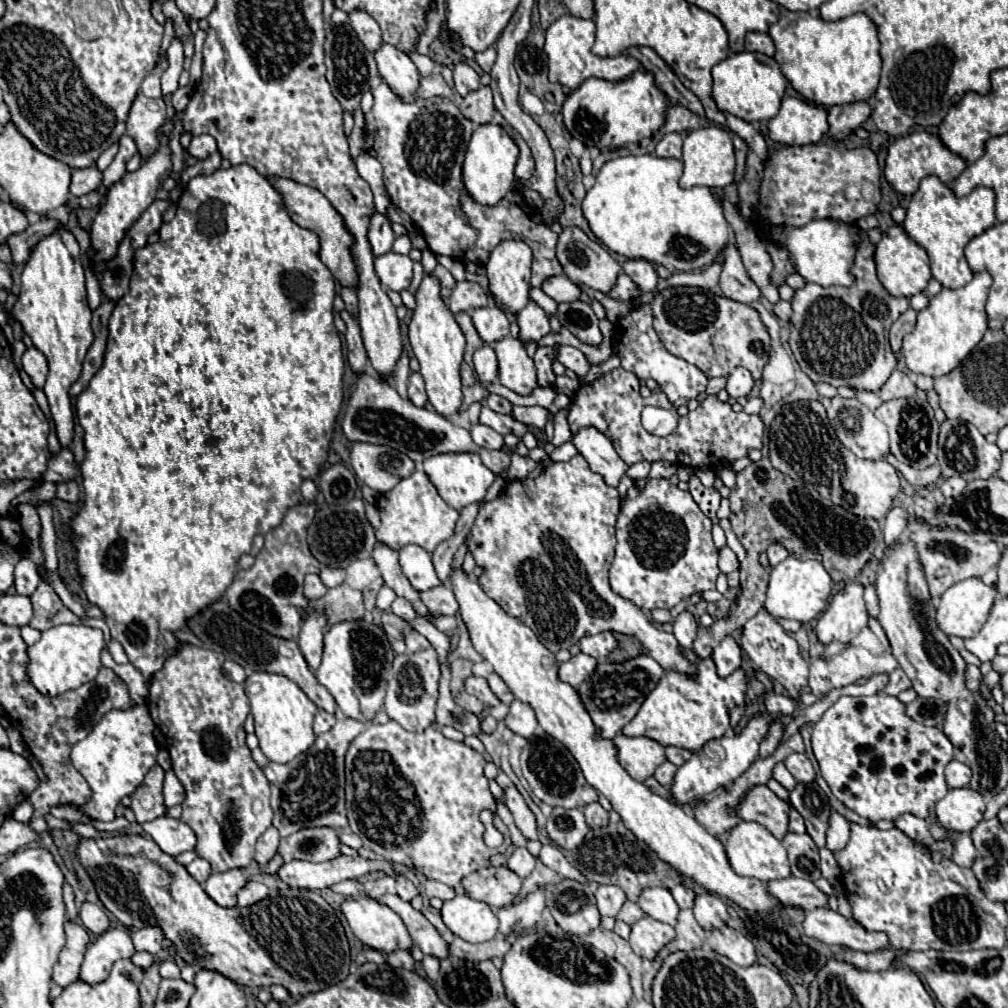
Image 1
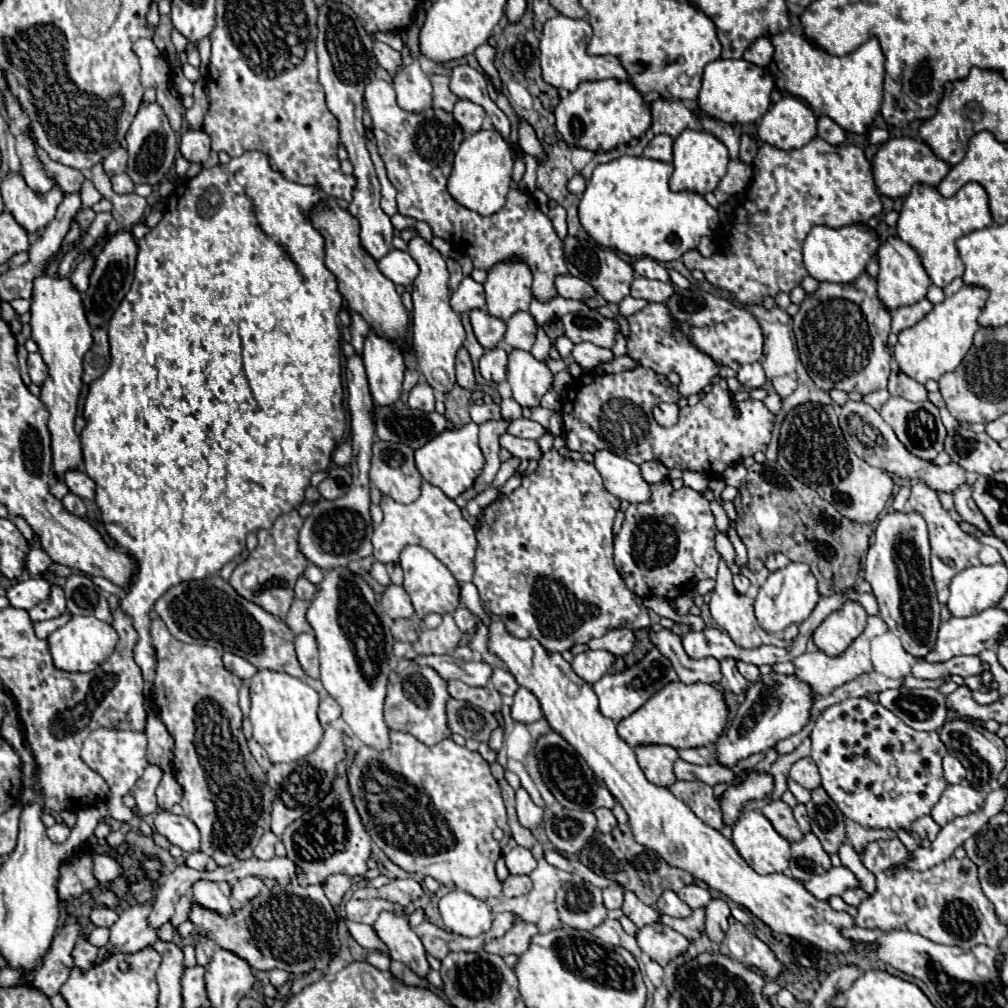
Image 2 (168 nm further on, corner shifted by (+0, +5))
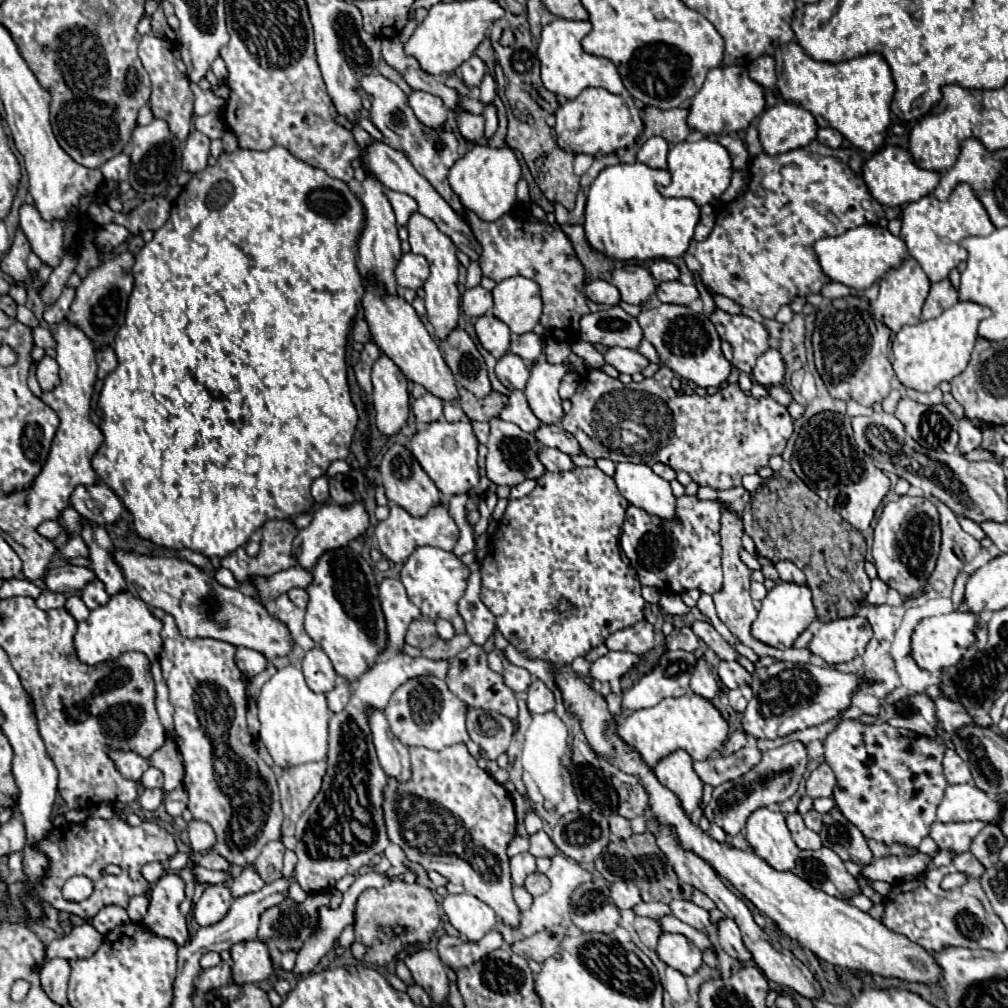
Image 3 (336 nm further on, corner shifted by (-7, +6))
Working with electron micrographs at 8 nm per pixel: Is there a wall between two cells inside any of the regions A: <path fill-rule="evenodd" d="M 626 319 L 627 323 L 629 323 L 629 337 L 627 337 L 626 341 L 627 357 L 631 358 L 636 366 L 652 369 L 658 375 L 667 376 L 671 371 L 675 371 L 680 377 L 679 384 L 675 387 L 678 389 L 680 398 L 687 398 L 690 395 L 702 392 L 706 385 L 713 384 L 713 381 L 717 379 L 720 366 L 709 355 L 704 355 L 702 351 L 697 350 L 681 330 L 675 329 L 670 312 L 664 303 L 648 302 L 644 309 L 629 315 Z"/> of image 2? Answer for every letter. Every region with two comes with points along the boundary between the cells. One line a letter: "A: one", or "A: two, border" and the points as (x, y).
A: one

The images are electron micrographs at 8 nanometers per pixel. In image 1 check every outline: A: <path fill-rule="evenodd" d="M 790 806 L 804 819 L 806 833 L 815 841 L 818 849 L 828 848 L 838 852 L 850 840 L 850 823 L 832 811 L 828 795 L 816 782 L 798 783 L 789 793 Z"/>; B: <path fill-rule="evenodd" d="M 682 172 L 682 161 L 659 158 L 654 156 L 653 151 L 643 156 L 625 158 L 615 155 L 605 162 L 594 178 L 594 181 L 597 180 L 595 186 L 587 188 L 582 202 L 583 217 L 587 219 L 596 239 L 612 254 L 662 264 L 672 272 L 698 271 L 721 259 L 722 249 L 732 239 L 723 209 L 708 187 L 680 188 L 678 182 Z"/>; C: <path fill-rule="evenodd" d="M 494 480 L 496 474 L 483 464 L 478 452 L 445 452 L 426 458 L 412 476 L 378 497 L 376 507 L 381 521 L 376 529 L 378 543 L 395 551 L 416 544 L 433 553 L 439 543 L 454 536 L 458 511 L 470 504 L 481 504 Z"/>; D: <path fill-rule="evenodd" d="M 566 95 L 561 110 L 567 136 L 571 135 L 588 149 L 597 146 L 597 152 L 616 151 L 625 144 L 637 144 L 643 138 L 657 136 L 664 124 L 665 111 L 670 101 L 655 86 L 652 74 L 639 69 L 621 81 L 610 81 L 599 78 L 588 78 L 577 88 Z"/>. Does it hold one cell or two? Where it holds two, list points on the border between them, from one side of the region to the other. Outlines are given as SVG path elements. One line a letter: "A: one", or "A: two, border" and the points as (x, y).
A: two, border (832, 811), (826, 830), (826, 846)
B: one
C: two, border (420, 467), (438, 494), (449, 505), (458, 510)
D: one

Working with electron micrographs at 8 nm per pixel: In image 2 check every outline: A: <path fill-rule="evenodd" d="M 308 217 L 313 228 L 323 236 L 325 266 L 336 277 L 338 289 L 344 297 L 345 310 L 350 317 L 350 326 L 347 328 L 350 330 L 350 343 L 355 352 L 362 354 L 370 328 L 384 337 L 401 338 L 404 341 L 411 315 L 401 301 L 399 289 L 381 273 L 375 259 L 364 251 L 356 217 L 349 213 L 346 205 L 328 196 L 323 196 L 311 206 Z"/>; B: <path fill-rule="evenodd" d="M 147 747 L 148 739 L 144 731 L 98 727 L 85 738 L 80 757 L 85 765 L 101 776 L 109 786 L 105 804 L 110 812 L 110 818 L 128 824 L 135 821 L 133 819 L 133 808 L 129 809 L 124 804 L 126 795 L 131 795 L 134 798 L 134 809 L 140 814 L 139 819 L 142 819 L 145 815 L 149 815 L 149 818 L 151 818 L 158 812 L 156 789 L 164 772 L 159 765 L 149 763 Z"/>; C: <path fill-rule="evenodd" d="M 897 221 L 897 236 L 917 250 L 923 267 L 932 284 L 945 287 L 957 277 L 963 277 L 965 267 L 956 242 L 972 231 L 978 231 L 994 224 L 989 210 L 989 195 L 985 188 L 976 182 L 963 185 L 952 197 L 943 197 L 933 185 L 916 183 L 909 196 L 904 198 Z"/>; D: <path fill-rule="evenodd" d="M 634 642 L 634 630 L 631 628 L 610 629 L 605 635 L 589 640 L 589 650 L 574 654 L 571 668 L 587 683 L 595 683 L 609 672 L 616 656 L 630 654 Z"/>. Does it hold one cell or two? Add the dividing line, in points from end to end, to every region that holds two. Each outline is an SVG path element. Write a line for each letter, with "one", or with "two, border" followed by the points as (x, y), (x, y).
A: two, border (345, 307), (347, 306), (355, 310), (370, 327)
B: two, border (149, 763), (132, 786), (131, 794)
C: one
D: two, border (589, 650), (606, 650), (615, 656)

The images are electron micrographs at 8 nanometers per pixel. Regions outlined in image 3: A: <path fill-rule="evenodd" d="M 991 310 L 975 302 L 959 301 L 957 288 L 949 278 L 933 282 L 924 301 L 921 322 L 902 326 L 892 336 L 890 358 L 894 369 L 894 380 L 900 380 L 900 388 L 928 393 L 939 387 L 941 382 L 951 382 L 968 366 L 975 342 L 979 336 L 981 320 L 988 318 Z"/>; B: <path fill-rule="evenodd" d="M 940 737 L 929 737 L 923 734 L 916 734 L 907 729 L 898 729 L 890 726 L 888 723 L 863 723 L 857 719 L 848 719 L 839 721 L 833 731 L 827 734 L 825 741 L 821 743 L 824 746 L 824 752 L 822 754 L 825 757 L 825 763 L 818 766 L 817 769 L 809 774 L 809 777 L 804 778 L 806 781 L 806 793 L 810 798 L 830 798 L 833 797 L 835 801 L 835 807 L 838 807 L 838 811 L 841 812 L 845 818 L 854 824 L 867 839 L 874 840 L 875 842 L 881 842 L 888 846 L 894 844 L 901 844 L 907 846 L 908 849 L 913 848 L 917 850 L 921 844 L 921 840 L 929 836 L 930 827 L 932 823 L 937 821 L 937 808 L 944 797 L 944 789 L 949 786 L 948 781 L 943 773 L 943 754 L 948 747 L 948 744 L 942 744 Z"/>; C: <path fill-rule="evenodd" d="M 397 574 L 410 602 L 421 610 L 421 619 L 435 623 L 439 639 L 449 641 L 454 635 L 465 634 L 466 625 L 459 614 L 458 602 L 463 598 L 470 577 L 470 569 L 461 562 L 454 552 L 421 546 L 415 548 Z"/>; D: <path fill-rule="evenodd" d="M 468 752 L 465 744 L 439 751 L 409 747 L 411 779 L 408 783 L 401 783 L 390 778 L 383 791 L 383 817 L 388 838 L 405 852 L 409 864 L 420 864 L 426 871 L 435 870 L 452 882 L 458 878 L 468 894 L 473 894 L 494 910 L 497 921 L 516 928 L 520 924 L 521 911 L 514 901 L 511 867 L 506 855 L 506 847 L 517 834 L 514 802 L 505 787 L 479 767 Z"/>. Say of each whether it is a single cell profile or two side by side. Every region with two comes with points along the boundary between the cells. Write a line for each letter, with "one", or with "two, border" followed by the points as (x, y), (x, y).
A: two, border (959, 301), (956, 301), (934, 317), (921, 321)
B: two, border (824, 763), (835, 776), (836, 782), (832, 791), (833, 796)
C: two, border (435, 622), (438, 618), (445, 619), (453, 627), (456, 634)
D: one

